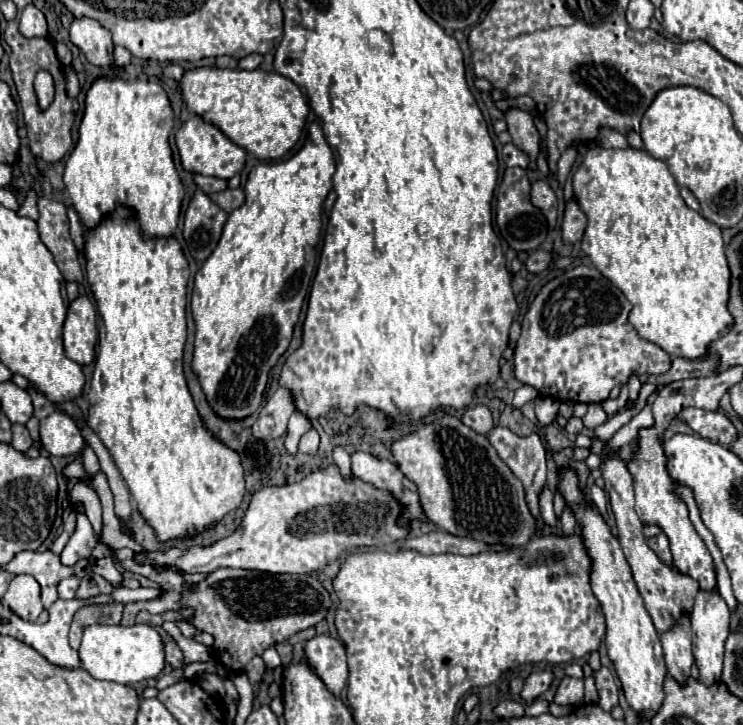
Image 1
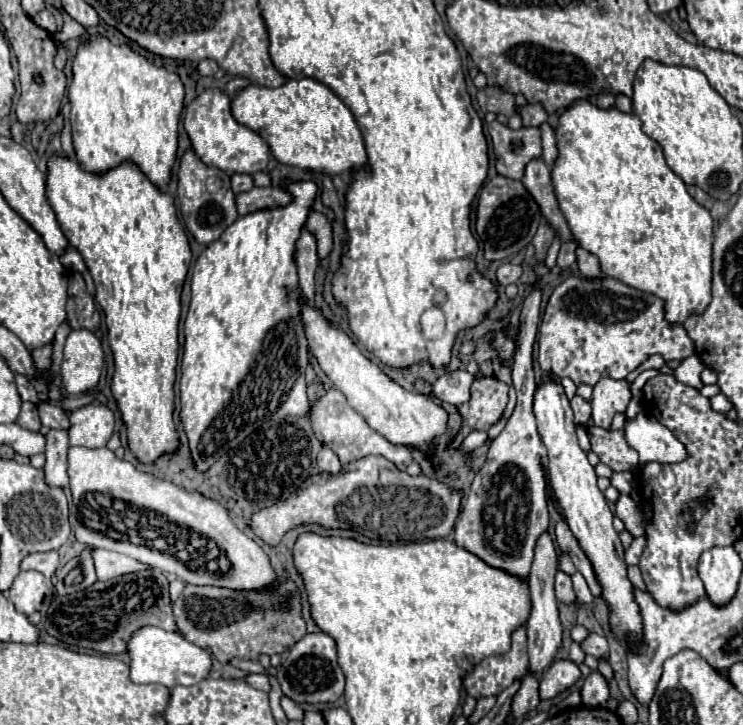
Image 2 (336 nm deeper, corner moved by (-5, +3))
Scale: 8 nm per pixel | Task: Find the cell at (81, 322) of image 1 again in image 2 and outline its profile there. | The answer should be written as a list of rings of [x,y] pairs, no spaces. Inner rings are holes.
[[[71,330],[65,344],[65,356],[61,364],[63,386],[69,394],[91,390],[103,370],[103,348],[95,332]]]

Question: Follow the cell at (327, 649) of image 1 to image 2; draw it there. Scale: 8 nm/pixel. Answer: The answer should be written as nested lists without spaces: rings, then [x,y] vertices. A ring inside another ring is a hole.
[[[305,634],[285,656],[277,670],[277,680],[287,698],[309,704],[333,704],[345,690],[345,674],[337,662],[337,644],[325,634]]]

